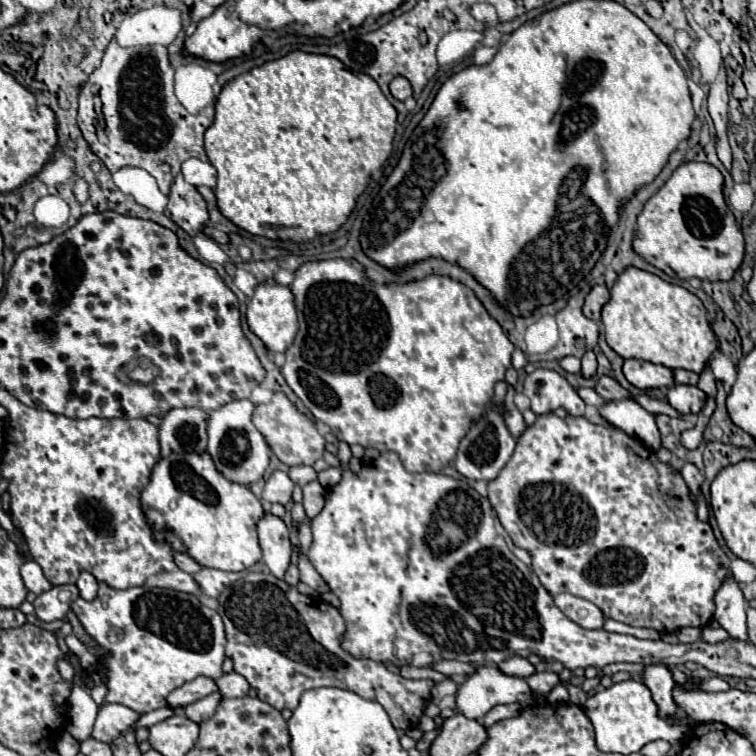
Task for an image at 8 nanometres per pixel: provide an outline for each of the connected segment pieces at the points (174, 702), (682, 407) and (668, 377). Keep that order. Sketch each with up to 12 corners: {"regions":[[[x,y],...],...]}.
{"regions":[[[199,676],[167,696],[167,706],[183,710],[217,692],[211,678]],[[671,386],[667,402],[679,414],[699,414],[707,396],[697,386]],[[625,360],[623,374],[639,390],[673,384],[673,370]]]}

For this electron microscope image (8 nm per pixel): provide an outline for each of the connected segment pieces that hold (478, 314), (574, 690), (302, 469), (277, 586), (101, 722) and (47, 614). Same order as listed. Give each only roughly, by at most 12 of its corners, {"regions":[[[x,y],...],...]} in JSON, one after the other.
{"regions":[[[295,272],[281,368],[337,440],[441,472],[515,346],[445,276]],[[569,680],[558,682],[568,689],[570,703],[583,706],[588,695]],[[311,466],[289,468],[289,478],[305,486],[317,478]],[[273,574],[221,592],[225,656],[277,710],[333,686],[407,732],[433,680],[339,646],[339,610]],[[105,684],[91,690],[99,714],[91,734],[109,744],[139,720],[125,706],[105,704]],[[53,586],[33,602],[41,622],[63,620],[69,604],[59,602],[61,590],[73,586]]]}

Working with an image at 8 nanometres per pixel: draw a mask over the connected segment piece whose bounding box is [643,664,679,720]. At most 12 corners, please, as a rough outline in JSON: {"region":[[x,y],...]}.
{"region":[[647,666],[645,686],[663,720],[679,708],[671,696],[673,682],[667,666]]}

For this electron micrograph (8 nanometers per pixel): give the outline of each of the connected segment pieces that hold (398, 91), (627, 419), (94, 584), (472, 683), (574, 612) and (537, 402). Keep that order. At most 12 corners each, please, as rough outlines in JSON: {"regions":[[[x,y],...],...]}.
{"regions":[[[397,76],[389,90],[397,100],[411,98],[411,84]],[[633,400],[607,402],[601,416],[649,450],[661,448],[653,414]],[[83,572],[75,586],[79,596],[87,602],[95,600],[99,590],[97,582],[89,572]],[[479,666],[457,690],[457,708],[481,720],[493,706],[529,706],[523,678]],[[573,594],[555,606],[581,628],[603,628],[603,612]],[[537,368],[523,394],[535,414],[565,408],[583,416],[585,402],[565,376]]]}

